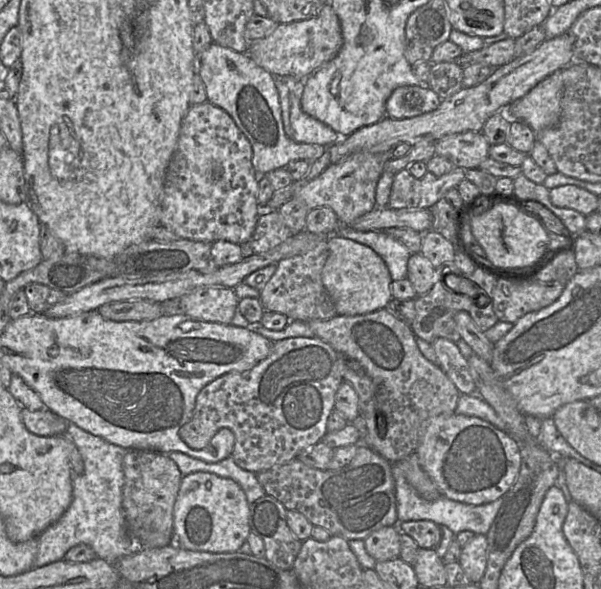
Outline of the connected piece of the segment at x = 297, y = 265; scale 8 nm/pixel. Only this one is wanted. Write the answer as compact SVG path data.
M324 240L304 254L281 259L275 273L260 291L259 301L264 310L283 314L290 321L302 322L324 321L338 316L321 277L328 255L327 240Z

